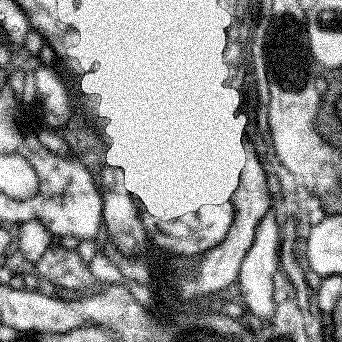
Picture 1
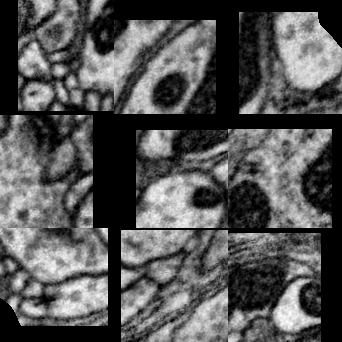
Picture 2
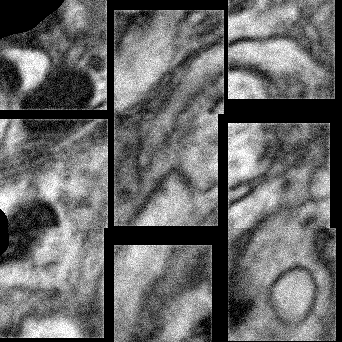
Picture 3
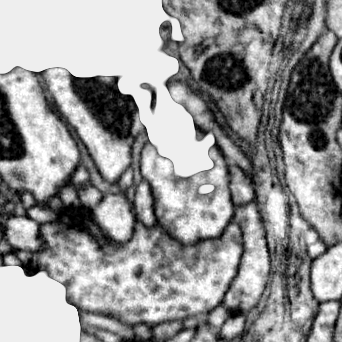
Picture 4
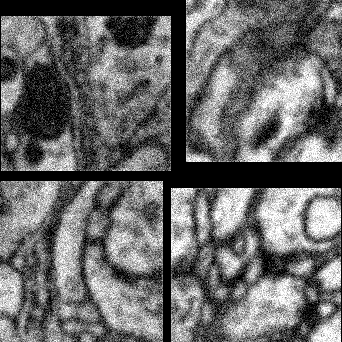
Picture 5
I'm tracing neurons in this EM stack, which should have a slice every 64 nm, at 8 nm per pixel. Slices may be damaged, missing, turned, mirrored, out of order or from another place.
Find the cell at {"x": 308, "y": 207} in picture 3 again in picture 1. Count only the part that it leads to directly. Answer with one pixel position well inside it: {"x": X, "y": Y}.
{"x": 86, "y": 250}

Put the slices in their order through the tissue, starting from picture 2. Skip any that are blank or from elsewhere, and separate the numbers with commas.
2, 4, 5, 3, 1

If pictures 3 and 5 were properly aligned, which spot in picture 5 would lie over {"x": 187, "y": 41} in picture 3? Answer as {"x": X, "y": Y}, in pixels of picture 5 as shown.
{"x": 36, "y": 240}

